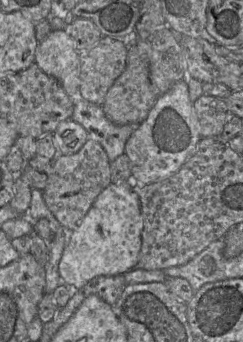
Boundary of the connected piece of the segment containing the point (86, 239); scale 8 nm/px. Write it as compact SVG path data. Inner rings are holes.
M132 182L110 183L72 231L64 248L58 271L65 285L80 289L95 277L124 275L136 269L143 227L140 200L133 191Z

